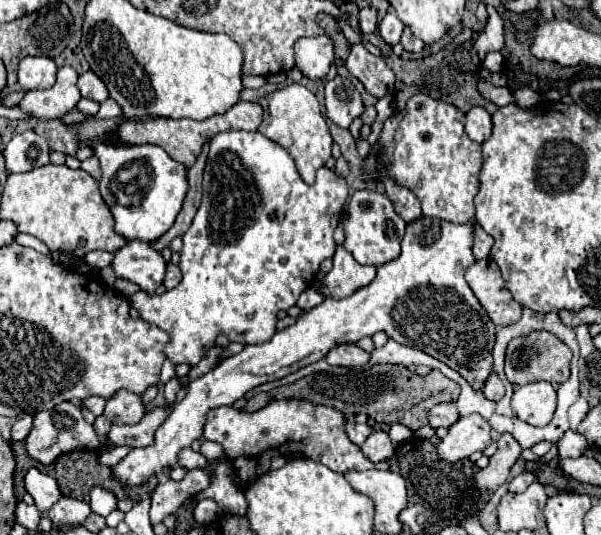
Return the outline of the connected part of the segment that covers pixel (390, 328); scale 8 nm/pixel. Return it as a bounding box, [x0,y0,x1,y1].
[111,217,495,487]

